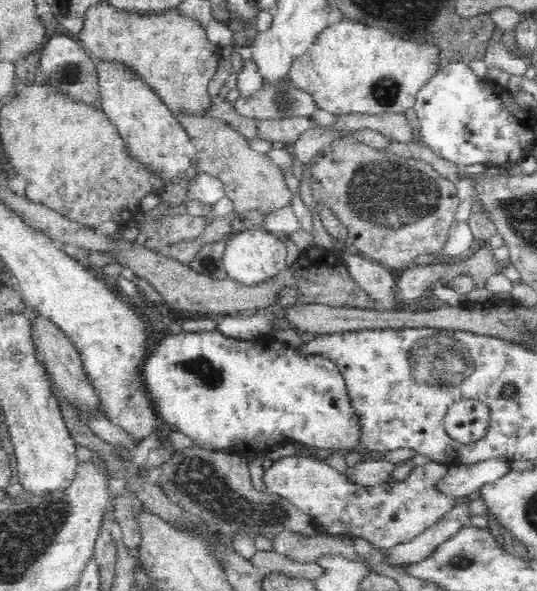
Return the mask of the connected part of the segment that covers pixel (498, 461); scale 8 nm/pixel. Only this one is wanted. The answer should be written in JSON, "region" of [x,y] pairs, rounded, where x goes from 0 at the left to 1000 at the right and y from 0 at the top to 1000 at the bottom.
{"region":[[[926,773],[868,787],[838,787],[831,805],[821,812],[823,832],[834,832],[849,844],[868,836],[879,836],[909,816],[935,809],[950,799],[953,777]]]}

